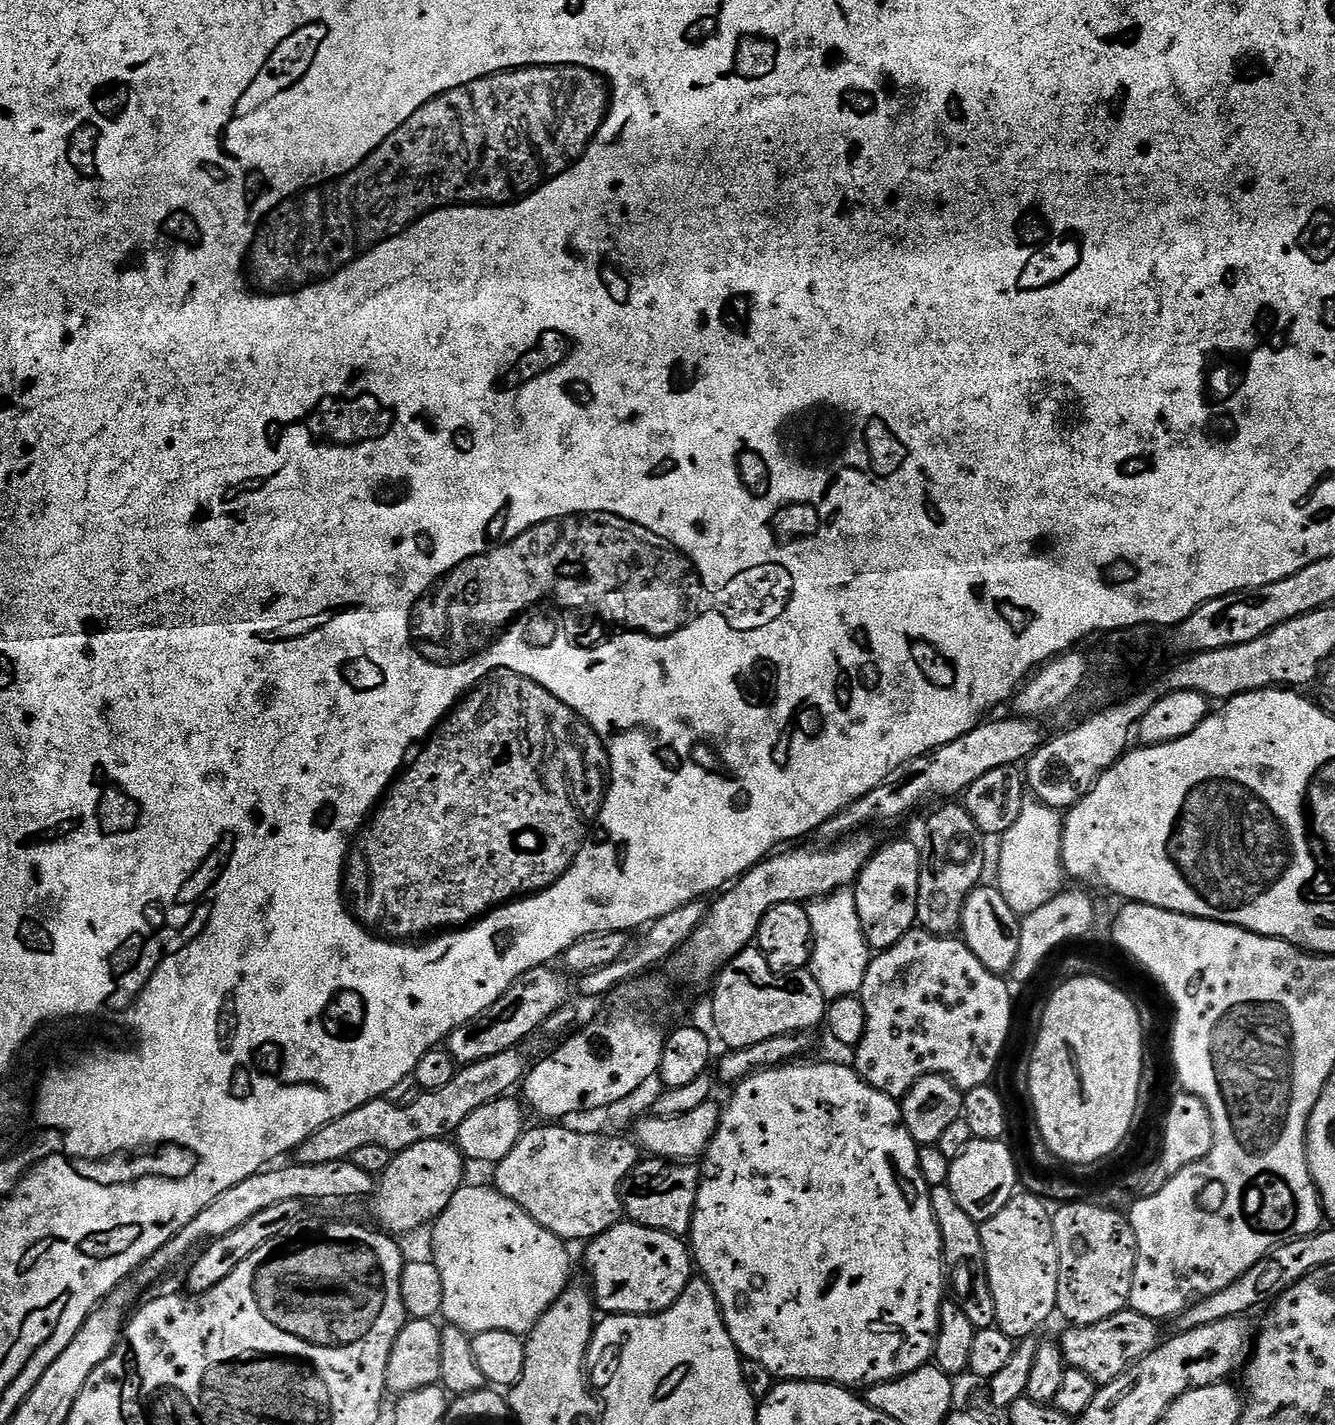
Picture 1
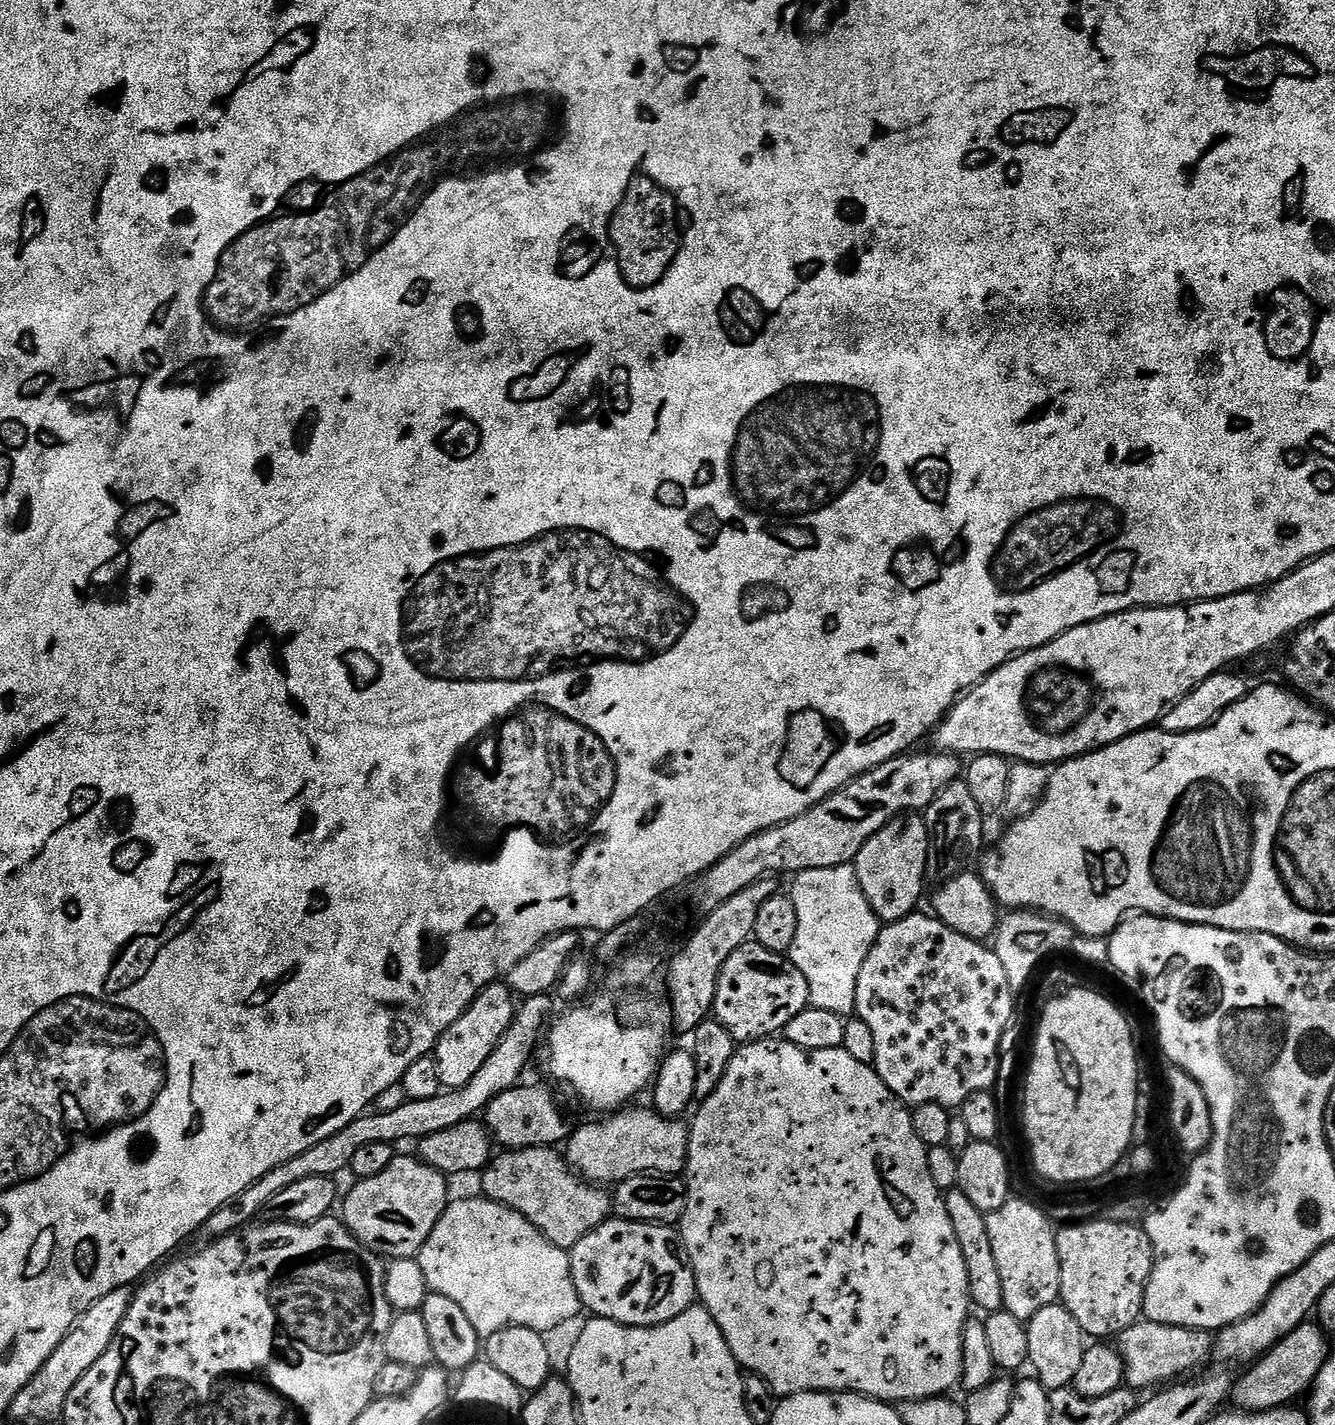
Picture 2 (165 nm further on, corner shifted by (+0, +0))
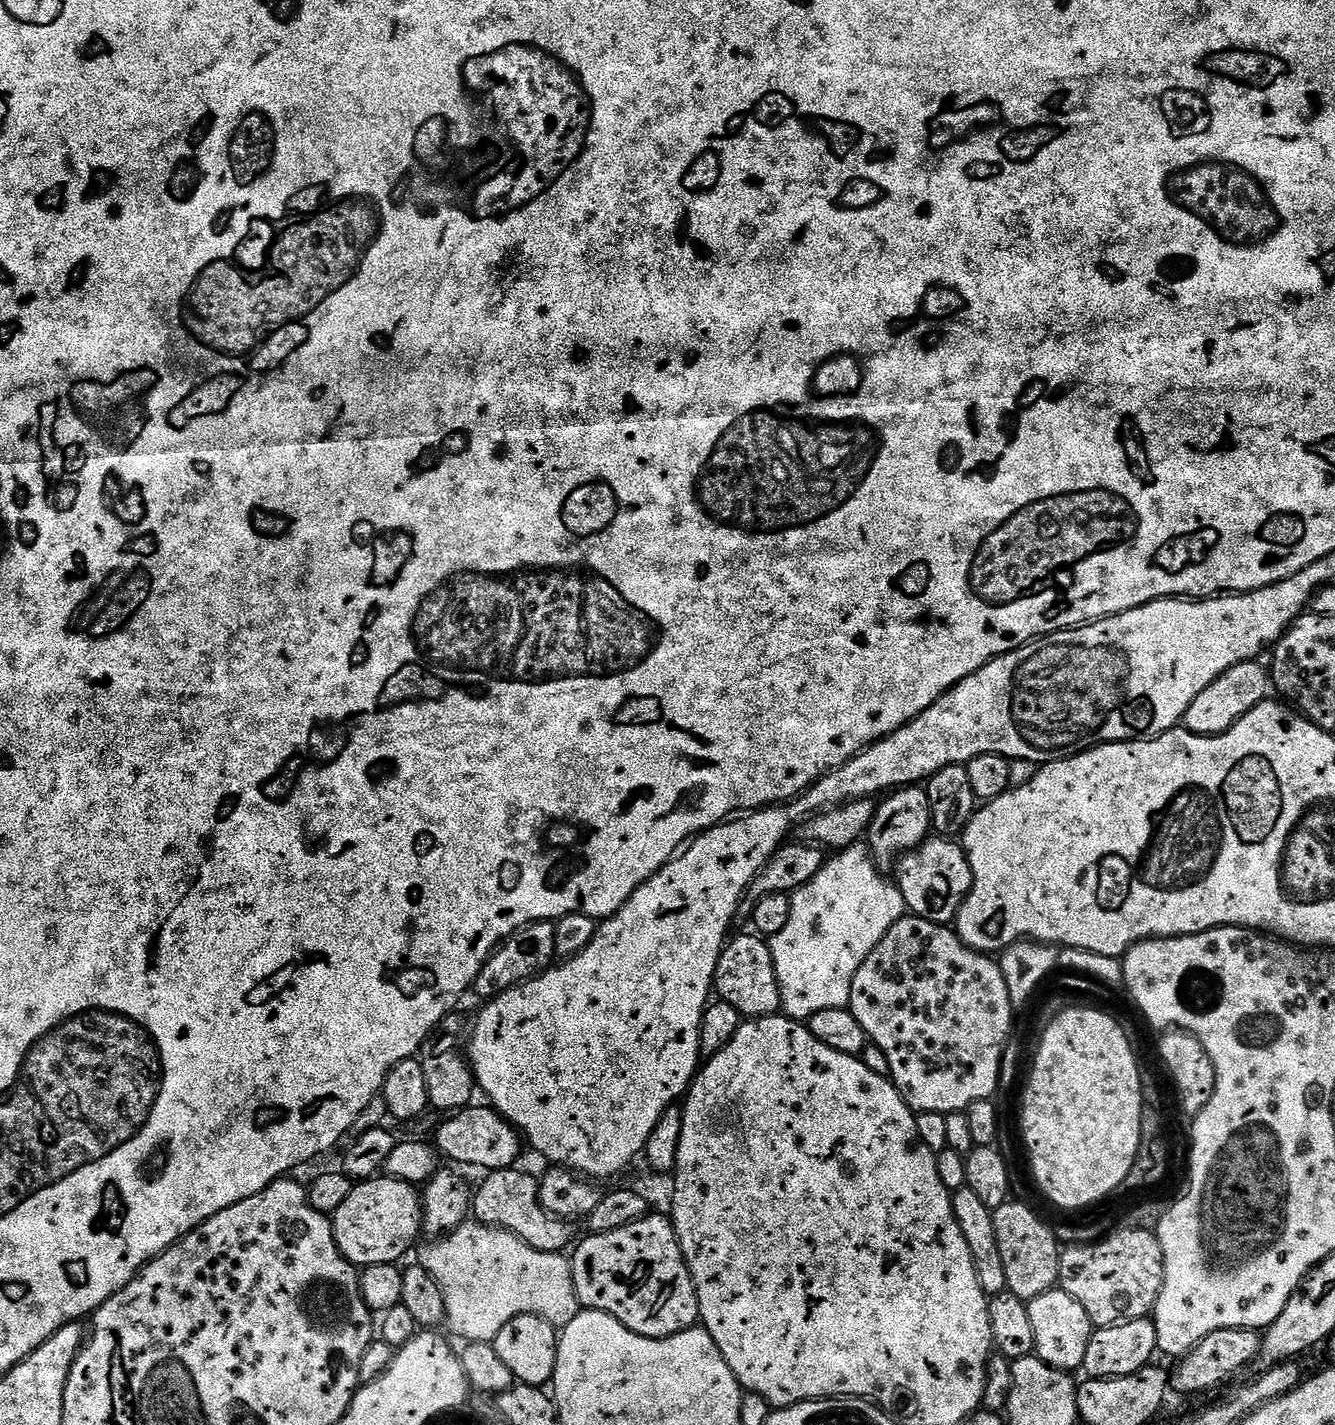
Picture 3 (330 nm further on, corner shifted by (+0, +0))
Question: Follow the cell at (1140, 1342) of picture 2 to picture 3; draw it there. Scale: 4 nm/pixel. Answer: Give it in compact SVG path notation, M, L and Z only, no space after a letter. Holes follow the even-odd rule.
M1231 1328L1230 1330L1214 1330L1214 1334L1206 1334L1194 1350L1179 1357L1176 1369L1170 1372L1170 1388L1173 1393L1185 1392L1188 1396L1196 1396L1199 1392L1212 1392L1223 1384L1228 1384L1247 1364L1256 1364L1260 1355L1262 1336L1251 1328Z

